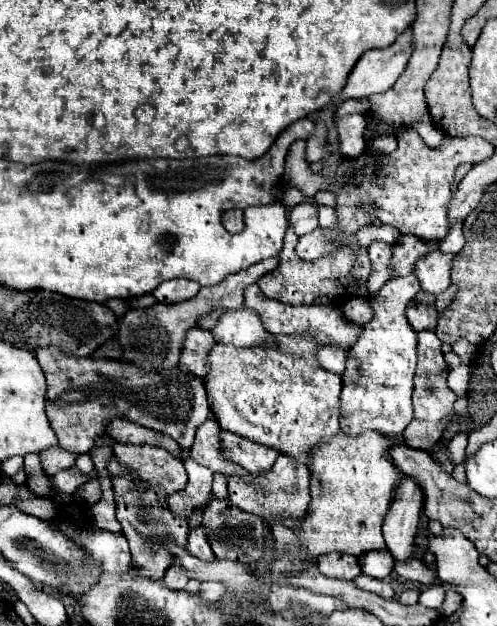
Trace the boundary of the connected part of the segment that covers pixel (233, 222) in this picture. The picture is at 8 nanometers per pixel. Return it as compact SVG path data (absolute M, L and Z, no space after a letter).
M231 208L223 214L223 226L227 228L227 232L231 234L237 234L245 228L245 222L243 222L243 210L241 208Z

